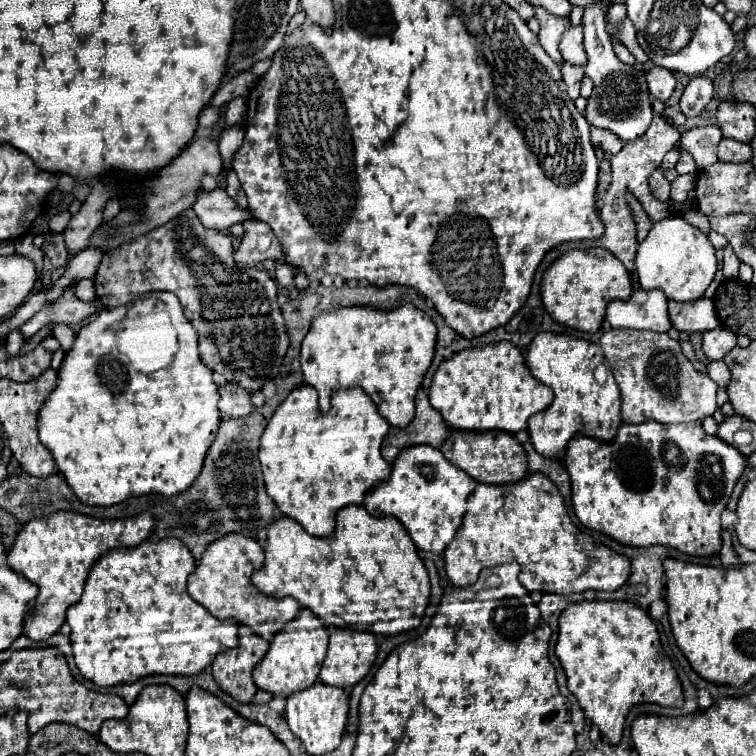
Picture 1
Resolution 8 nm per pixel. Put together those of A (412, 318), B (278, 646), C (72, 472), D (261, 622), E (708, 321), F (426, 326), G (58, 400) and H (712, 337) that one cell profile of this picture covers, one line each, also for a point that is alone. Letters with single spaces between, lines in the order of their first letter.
A F
B
C G
D
E
H

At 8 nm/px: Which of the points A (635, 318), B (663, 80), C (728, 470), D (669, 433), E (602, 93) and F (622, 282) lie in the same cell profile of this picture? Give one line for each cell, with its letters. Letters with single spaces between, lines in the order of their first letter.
A
B
C D
E
F

